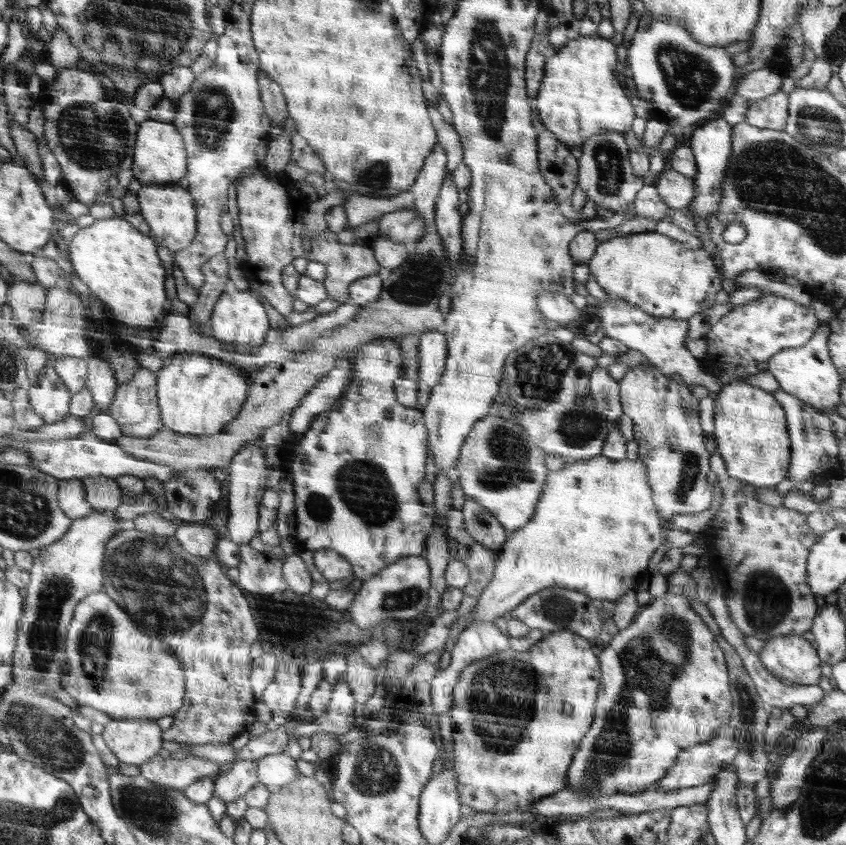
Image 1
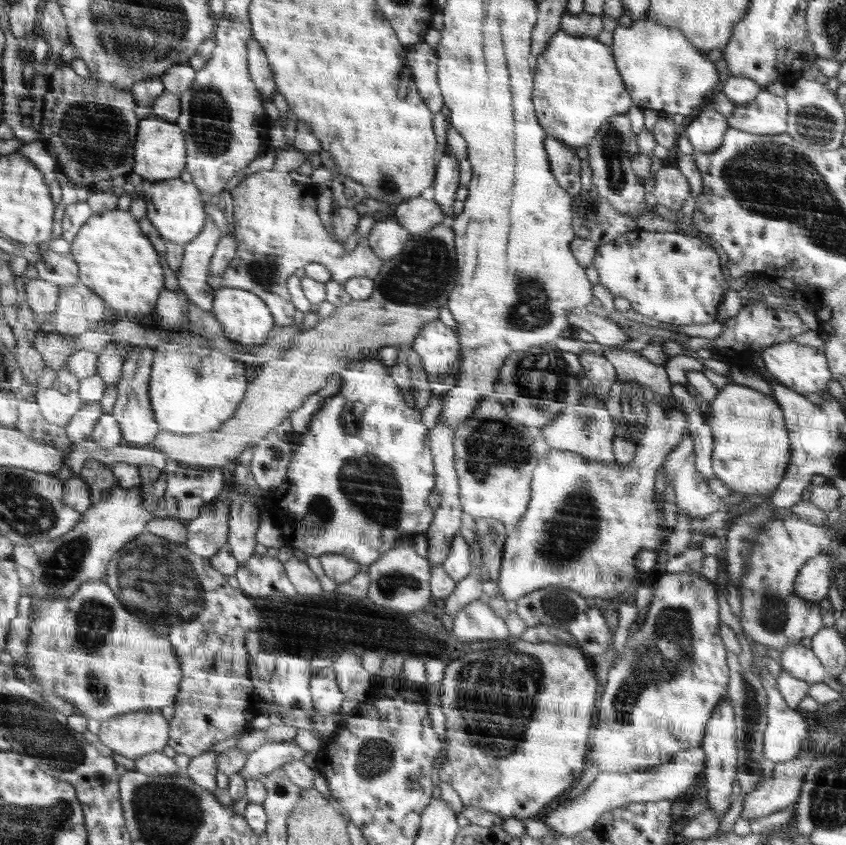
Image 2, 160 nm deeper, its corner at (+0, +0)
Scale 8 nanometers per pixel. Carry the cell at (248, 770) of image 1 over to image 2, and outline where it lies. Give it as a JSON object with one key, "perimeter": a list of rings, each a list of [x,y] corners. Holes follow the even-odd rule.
{"perimeter":[[[270,741],[249,754],[242,771],[238,772],[245,782],[261,779],[264,774],[280,772],[280,767],[293,760],[303,760],[306,751],[292,741]]]}

